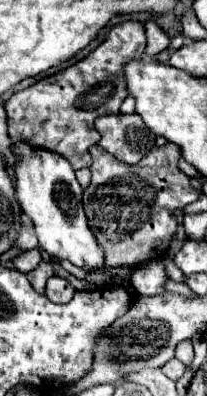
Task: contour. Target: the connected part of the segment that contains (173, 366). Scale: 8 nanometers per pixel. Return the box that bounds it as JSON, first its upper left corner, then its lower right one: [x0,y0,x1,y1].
[160,358,186,380]

